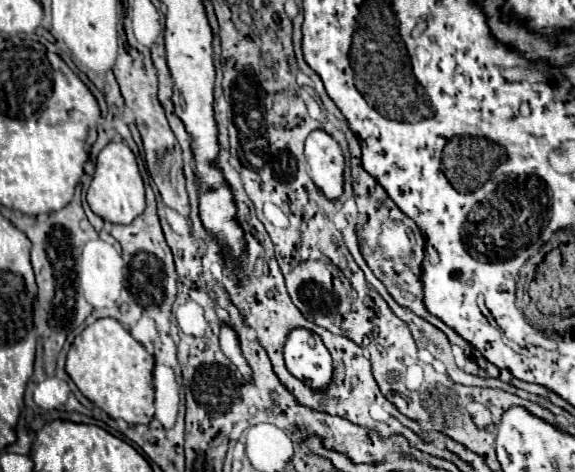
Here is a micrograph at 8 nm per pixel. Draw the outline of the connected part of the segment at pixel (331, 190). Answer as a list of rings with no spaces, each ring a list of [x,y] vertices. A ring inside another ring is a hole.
[[[325,131],[309,133],[305,141],[305,157],[311,167],[311,179],[331,201],[343,195],[343,153],[339,143]]]

